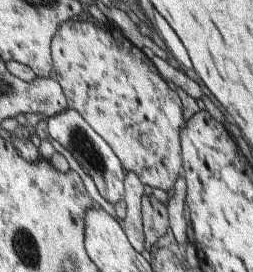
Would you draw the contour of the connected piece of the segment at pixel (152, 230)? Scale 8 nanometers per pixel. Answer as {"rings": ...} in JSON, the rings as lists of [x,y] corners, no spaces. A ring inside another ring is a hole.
{"rings":[[[152,194],[141,197],[141,222],[143,225],[144,234],[144,249],[145,253],[150,255],[157,246],[158,237],[162,237],[169,227],[168,214],[165,204],[160,203]]]}

